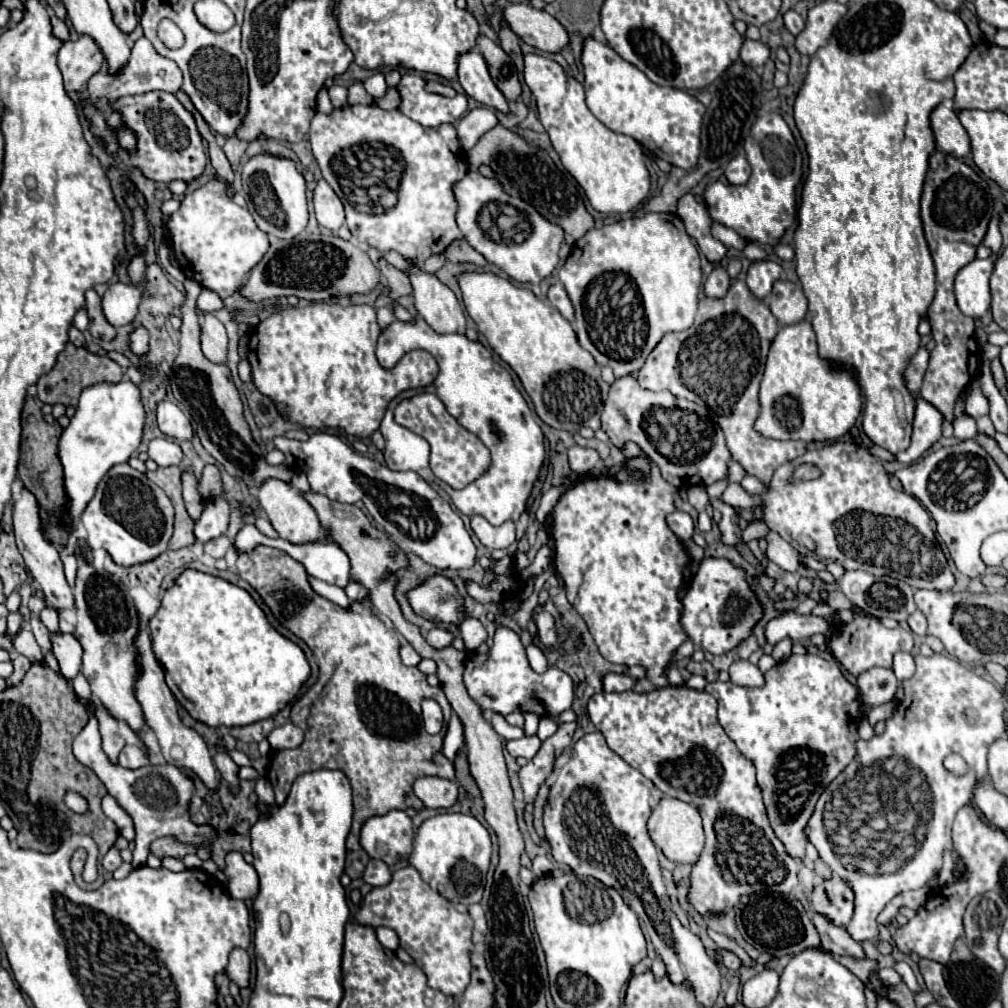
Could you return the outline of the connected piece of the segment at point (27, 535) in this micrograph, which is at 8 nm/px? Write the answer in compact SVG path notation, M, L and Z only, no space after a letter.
M22 488L20 492L20 500L14 502L14 536L16 536L16 544L18 544L18 550L32 574L32 578L40 584L42 592L44 592L44 600L54 606L60 614L66 610L66 608L74 608L74 596L72 596L72 590L64 578L64 570L62 570L62 562L60 562L60 556L58 556L58 550L56 546L46 538L46 532L42 528L42 520L40 520L40 514L38 514L38 500L36 496Z

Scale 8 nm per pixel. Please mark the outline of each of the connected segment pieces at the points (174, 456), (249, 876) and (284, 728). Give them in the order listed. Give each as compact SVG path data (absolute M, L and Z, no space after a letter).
M170 438L152 440L150 446L148 446L148 454L158 466L164 466L164 468L166 466L178 466L182 462L180 446Z
M230 852L226 856L224 874L228 878L228 892L232 898L254 900L258 896L258 874L240 852Z
M290 720L278 728L274 728L268 736L268 742L274 750L284 750L284 748L298 748L304 740L304 730L292 724Z

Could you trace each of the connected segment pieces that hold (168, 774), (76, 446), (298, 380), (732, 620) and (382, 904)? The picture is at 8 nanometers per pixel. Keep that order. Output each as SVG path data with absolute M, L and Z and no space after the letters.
M88 708L86 712L88 712L88 724L74 738L74 756L78 762L82 762L84 766L96 772L96 776L106 786L108 794L114 796L116 802L122 806L122 810L132 818L134 830L136 830L136 838L134 838L136 848L134 848L132 866L140 866L146 862L150 844L160 836L172 836L180 844L196 848L196 856L200 860L210 860L212 858L210 842L212 842L212 836L216 836L216 830L210 824L196 824L190 818L190 798L194 794L194 780L172 764L162 764L162 766L148 764L136 770L122 768L120 764L112 764L112 760L102 750L96 718Z
M132 382L120 384L96 384L86 388L80 396L80 404L76 414L70 420L70 426L62 432L58 444L58 456L64 466L64 518L62 524L68 526L68 532L78 528L80 516L88 502L94 496L94 490L102 476L114 466L128 462L128 458L136 452L142 440L144 428L144 408L140 402L138 386Z
M313 302L307 306L288 306L262 320L250 336L248 362L252 366L252 382L282 414L290 414L290 422L308 428L342 428L356 438L368 438L378 430L392 398L404 390L432 384L439 370L436 360L424 350L408 352L392 370L382 368L374 354L378 336L380 326L376 322L376 310L368 304L338 306L330 302Z
M706 558L706 562L700 562L700 568L688 586L682 604L682 626L688 638L698 648L708 650L712 654L724 654L738 646L738 642L750 636L752 626L762 616L762 608L750 592L748 582L744 580L744 572L728 560L720 558Z
M406 866L406 868L400 868L392 874L392 882L382 886L382 888L372 888L360 910L356 912L354 920L362 926L372 926L372 928L378 928L378 926L386 926L386 928L392 928L398 938L400 938L400 946L414 958L416 966L420 966L424 970L424 974L428 976L428 986L434 988L434 990L440 990L448 996L460 996L464 992L464 988L468 986L470 982L470 952L474 950L474 944L470 940L472 936L472 918L468 914L460 914L452 902L444 900L438 892L432 892L432 888L420 878L420 874L412 868L412 866Z

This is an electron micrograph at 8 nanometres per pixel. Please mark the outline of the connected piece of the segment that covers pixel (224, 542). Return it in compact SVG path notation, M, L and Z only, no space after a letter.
M226 536L208 540L208 542L204 544L204 552L210 554L212 558L224 558L224 554L228 552L228 548L230 548L230 540L228 540Z

